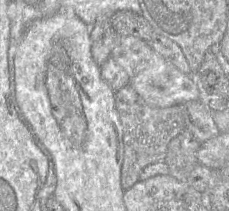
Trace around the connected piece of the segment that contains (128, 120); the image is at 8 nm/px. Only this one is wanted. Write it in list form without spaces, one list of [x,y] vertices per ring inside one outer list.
[[[129,84],[115,93],[115,107],[122,125],[124,145],[120,181],[126,191],[139,181],[144,167],[165,160],[169,142],[185,129],[185,114],[182,105],[157,108],[146,104]]]

